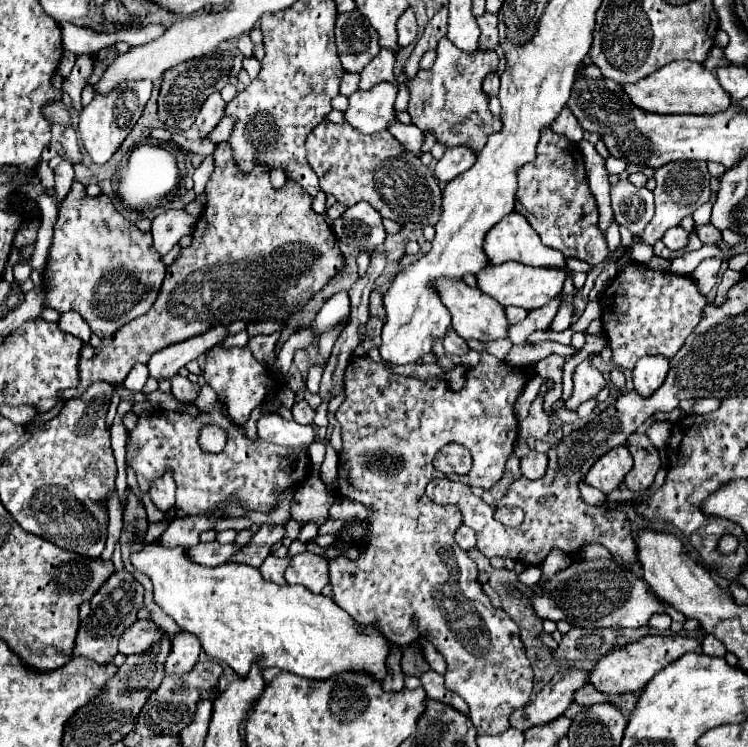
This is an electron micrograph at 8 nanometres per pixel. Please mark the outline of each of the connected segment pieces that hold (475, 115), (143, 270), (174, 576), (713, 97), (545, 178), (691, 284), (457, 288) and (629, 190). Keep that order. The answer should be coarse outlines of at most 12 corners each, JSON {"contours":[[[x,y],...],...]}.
{"contours":[[[447,37],[407,81],[407,111],[447,147],[479,151],[501,127],[483,79],[495,51]],[[73,183],[47,307],[103,339],[155,303],[167,265],[109,195]],[[185,547],[131,553],[155,603],[251,663],[385,677],[387,639],[333,599]],[[673,61],[623,89],[659,115],[711,115],[731,99],[695,61]],[[541,135],[515,209],[547,247],[609,257],[577,143]],[[635,261],[603,291],[613,363],[673,357],[707,297]],[[463,281],[439,283],[463,339],[509,337],[505,307]],[[629,181],[611,187],[619,225],[639,235],[653,219],[653,193]]]}

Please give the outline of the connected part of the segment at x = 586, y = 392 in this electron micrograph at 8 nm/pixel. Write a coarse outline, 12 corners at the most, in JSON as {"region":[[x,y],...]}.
{"region":[[577,365],[573,395],[565,401],[569,411],[605,387],[605,379],[593,365]]}

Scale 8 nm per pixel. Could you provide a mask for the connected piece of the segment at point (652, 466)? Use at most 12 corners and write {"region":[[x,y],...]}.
{"region":[[631,435],[635,465],[623,483],[629,491],[649,489],[661,467],[647,435]]}

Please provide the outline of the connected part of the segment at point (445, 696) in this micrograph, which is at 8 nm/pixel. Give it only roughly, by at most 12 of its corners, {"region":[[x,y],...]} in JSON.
{"region":[[423,673],[421,685],[429,699],[453,705],[469,713],[463,701],[453,701],[453,693],[443,685],[443,675]]}

